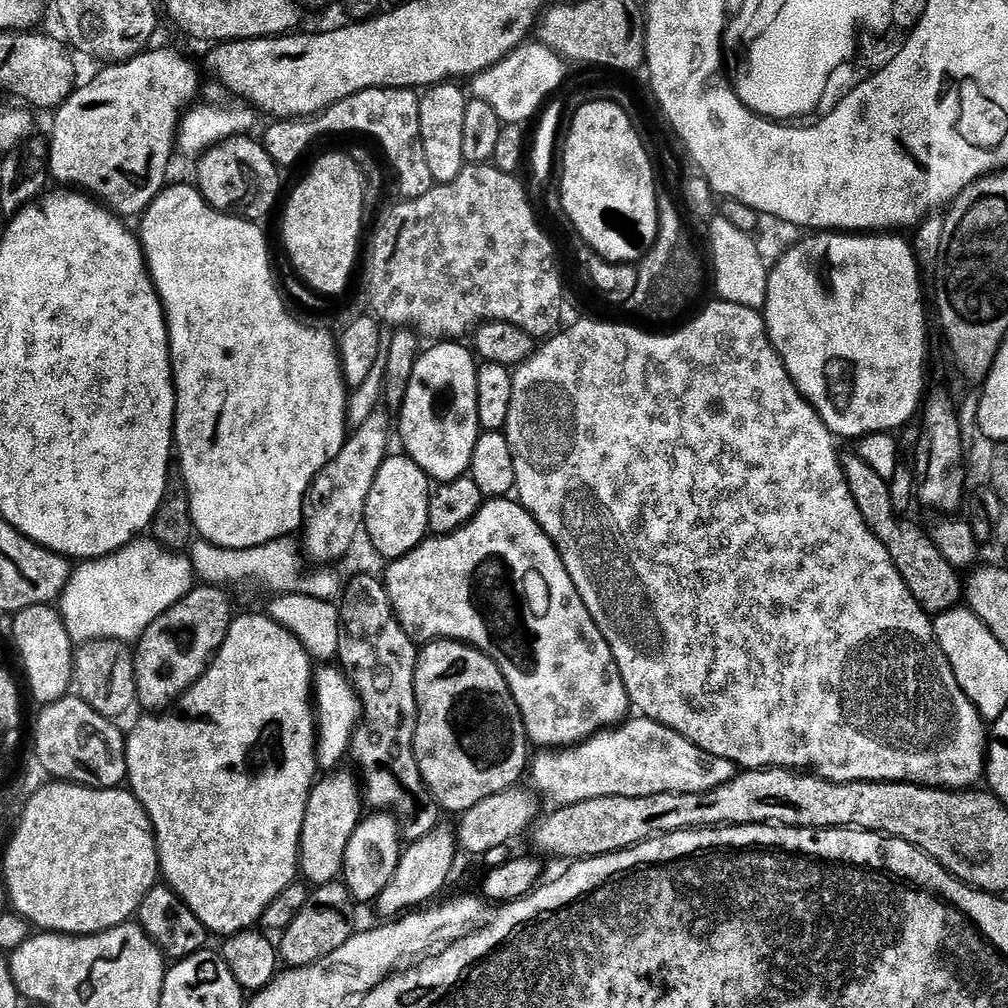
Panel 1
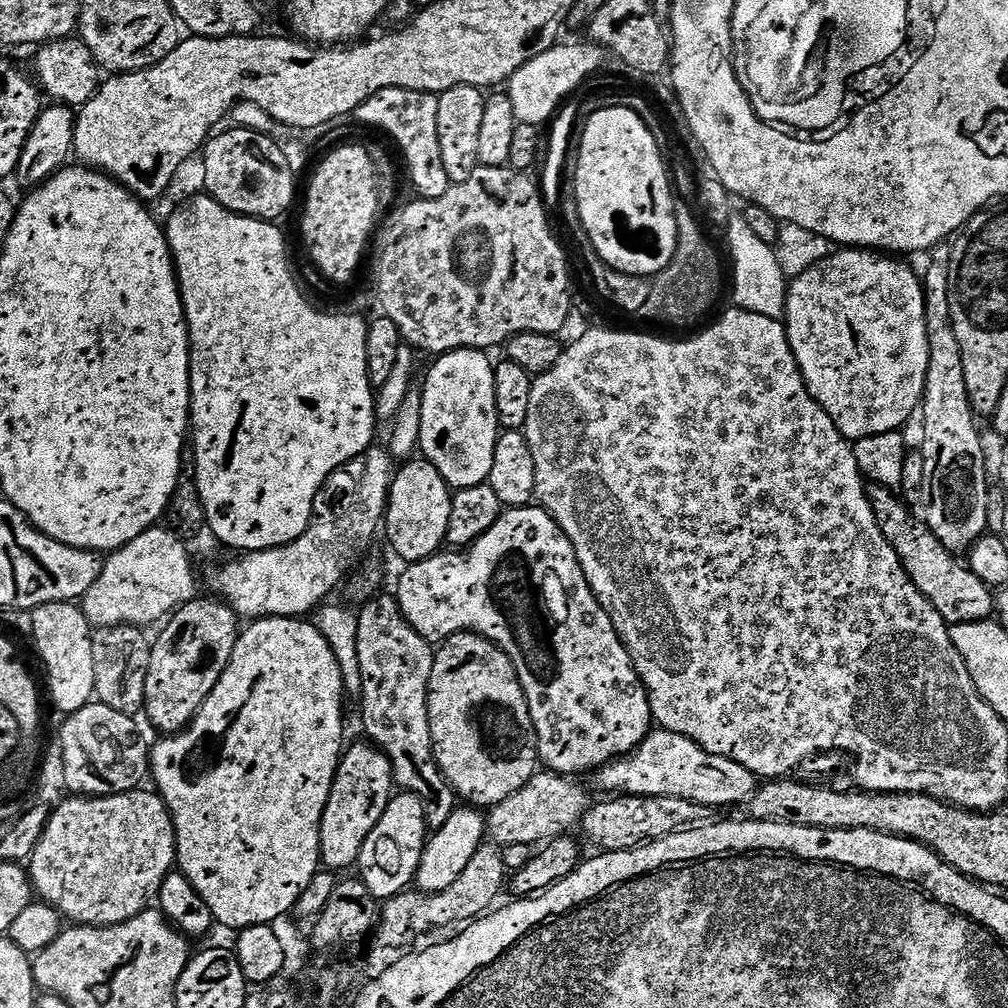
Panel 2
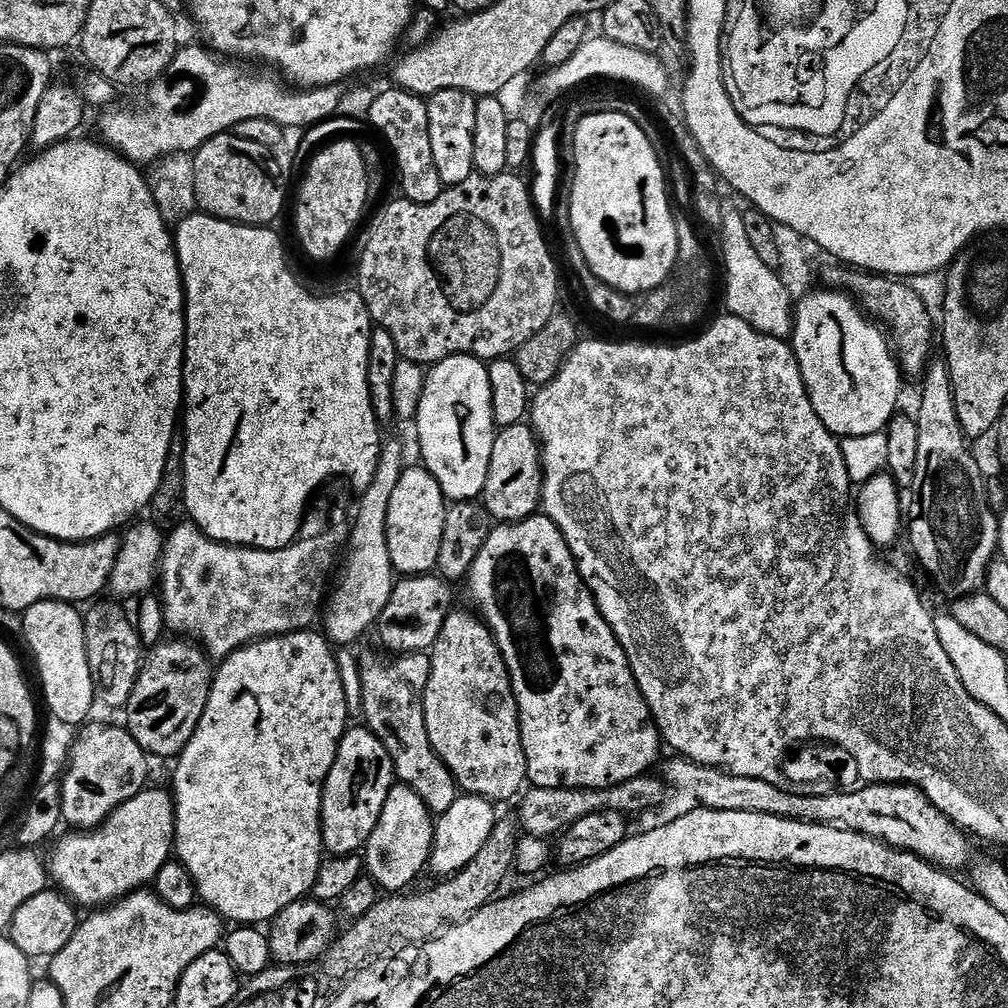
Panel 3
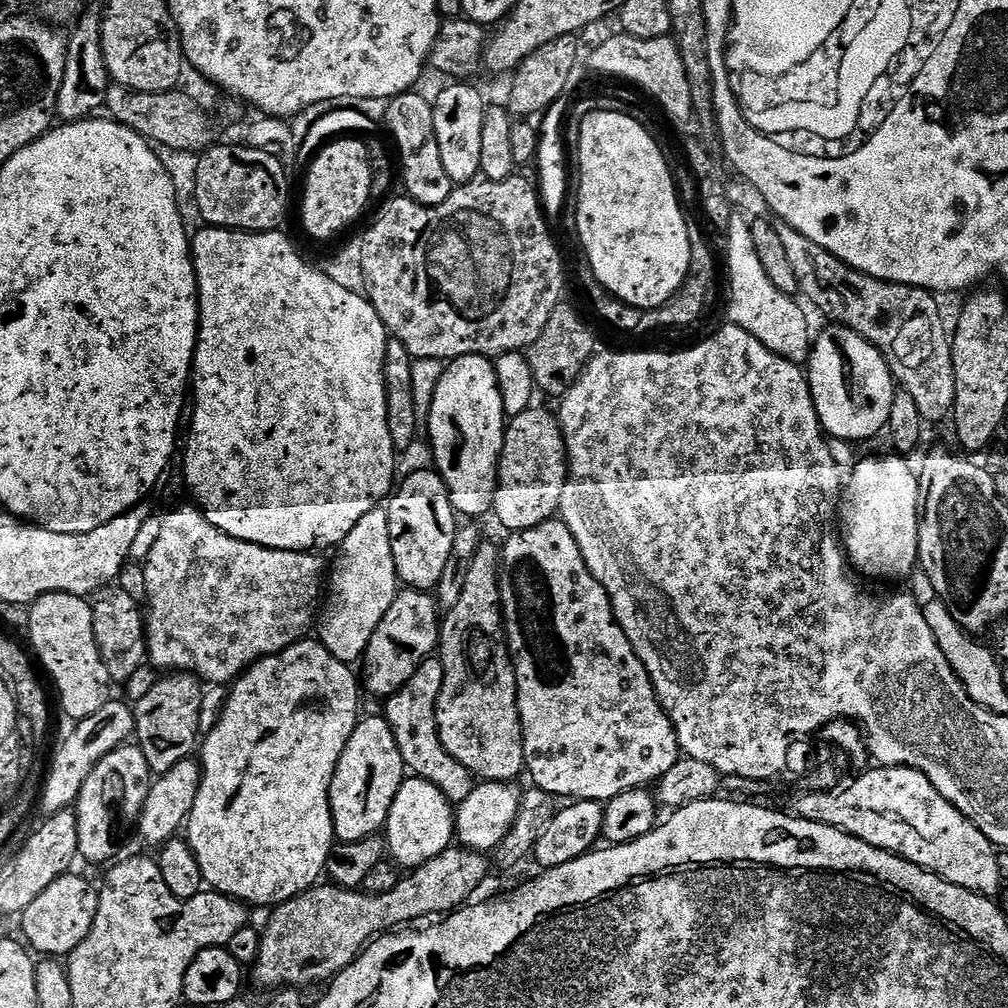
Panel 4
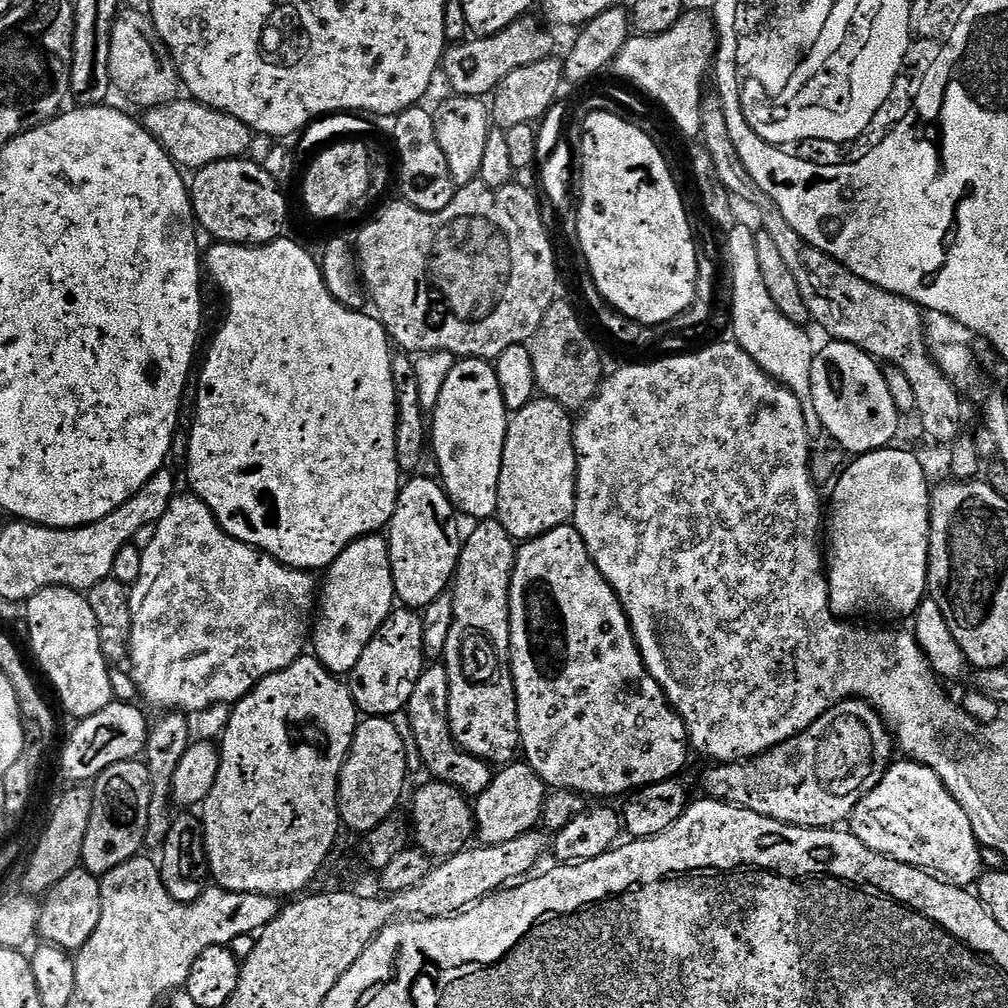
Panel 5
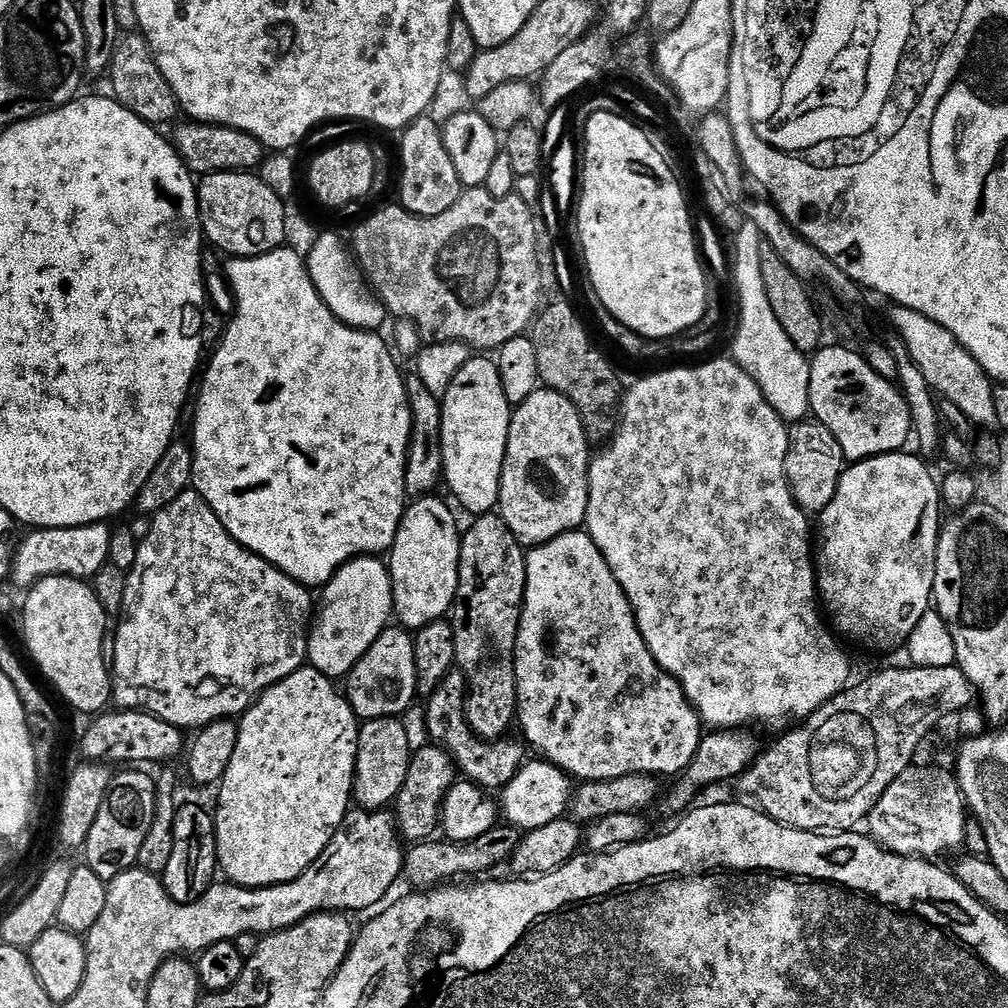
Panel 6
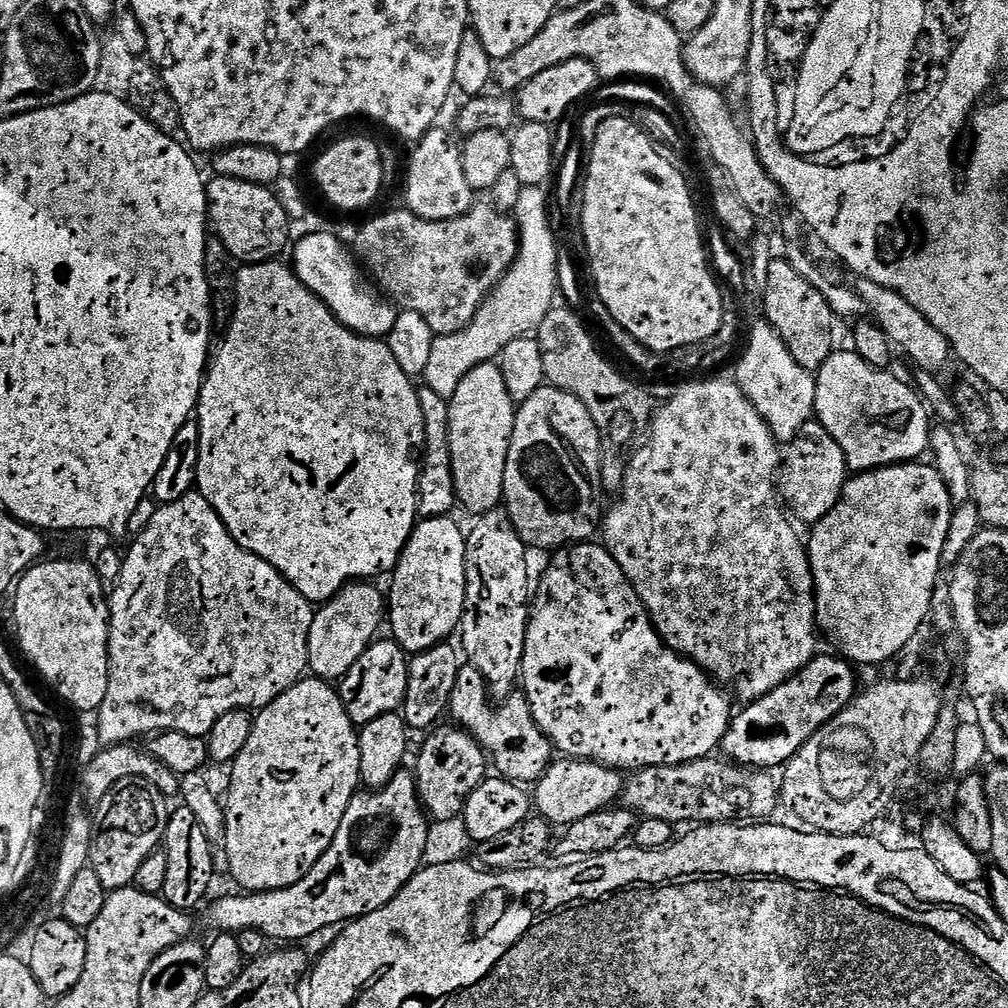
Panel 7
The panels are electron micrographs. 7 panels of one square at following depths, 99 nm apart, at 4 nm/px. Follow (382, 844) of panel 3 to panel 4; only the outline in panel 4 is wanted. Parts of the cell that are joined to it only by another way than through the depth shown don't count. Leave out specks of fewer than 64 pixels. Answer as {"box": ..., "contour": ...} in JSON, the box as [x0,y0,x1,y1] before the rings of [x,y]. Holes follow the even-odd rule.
{"box":[382,778,456,870],"contour":[[[405,778],[388,811],[388,823],[382,836],[388,839],[388,852],[396,864],[411,870],[438,858],[447,848],[453,847],[456,833],[454,805],[440,789],[428,781]]]}

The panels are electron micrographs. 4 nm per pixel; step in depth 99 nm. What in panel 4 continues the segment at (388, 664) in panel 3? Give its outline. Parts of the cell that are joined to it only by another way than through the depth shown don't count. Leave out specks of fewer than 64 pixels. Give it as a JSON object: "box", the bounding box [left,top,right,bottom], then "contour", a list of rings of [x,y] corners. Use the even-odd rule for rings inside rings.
{"box":[382,657,476,806],"contour":[[[439,657],[424,658],[417,665],[407,685],[387,697],[382,715],[391,727],[395,741],[398,742],[399,753],[402,754],[405,769],[415,779],[428,781],[438,787],[442,794],[457,806],[466,800],[476,782],[473,775],[441,746],[436,722],[436,704],[440,698],[444,678],[430,676],[426,672],[430,664],[434,664],[438,668],[438,672],[444,672],[444,664],[441,663]]]}

